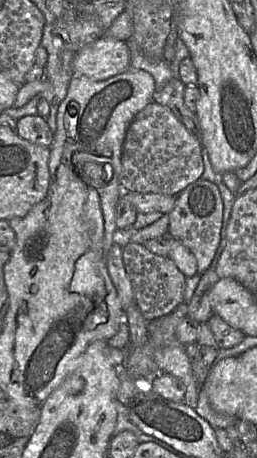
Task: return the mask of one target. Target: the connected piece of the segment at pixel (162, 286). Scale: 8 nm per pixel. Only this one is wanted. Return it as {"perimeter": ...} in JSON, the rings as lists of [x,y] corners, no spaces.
{"perimeter":[[[124,242],[122,256],[135,304],[147,321],[167,315],[184,303],[186,277],[170,257],[154,254],[143,244],[136,242]]]}

